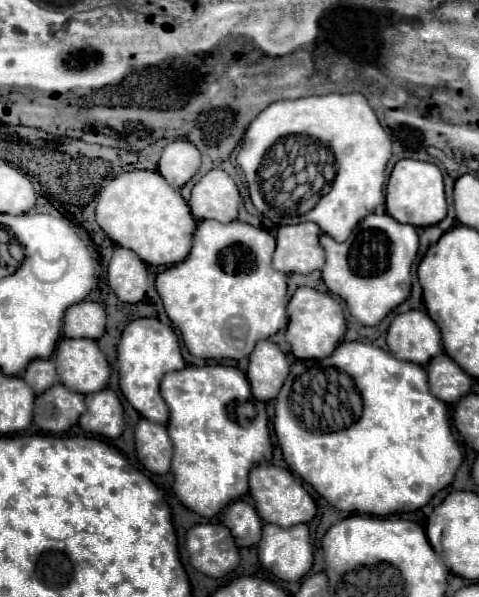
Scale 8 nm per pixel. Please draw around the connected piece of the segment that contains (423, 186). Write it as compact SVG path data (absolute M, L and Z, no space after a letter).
M415 159L397 161L387 183L387 213L399 223L409 223L415 227L437 225L441 219L445 219L447 201L443 193L443 175L439 167Z

